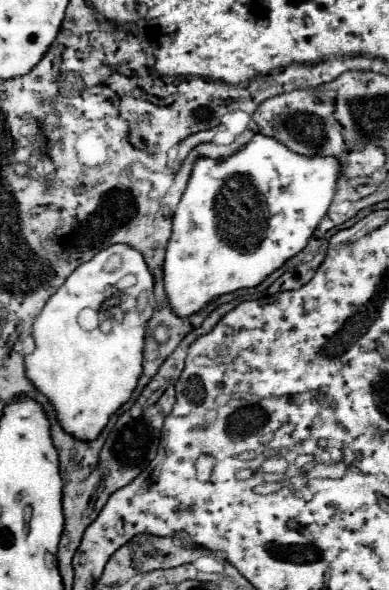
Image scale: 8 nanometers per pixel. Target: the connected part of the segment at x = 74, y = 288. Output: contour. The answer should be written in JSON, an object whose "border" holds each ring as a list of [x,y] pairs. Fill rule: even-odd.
{"border":[[[114,244],[78,266],[34,320],[32,338],[36,348],[24,360],[26,378],[40,394],[48,398],[56,412],[58,424],[62,430],[66,430],[66,434],[84,442],[98,438],[110,416],[132,398],[142,374],[146,324],[156,306],[152,286],[152,274],[142,254],[126,244]],[[126,274],[134,274],[138,278],[130,294],[144,292],[144,310],[126,308],[124,322],[116,322],[108,334],[104,334],[100,328],[90,332],[82,330],[78,324],[78,314],[84,308],[100,308],[102,302],[114,294],[114,284]]]}

